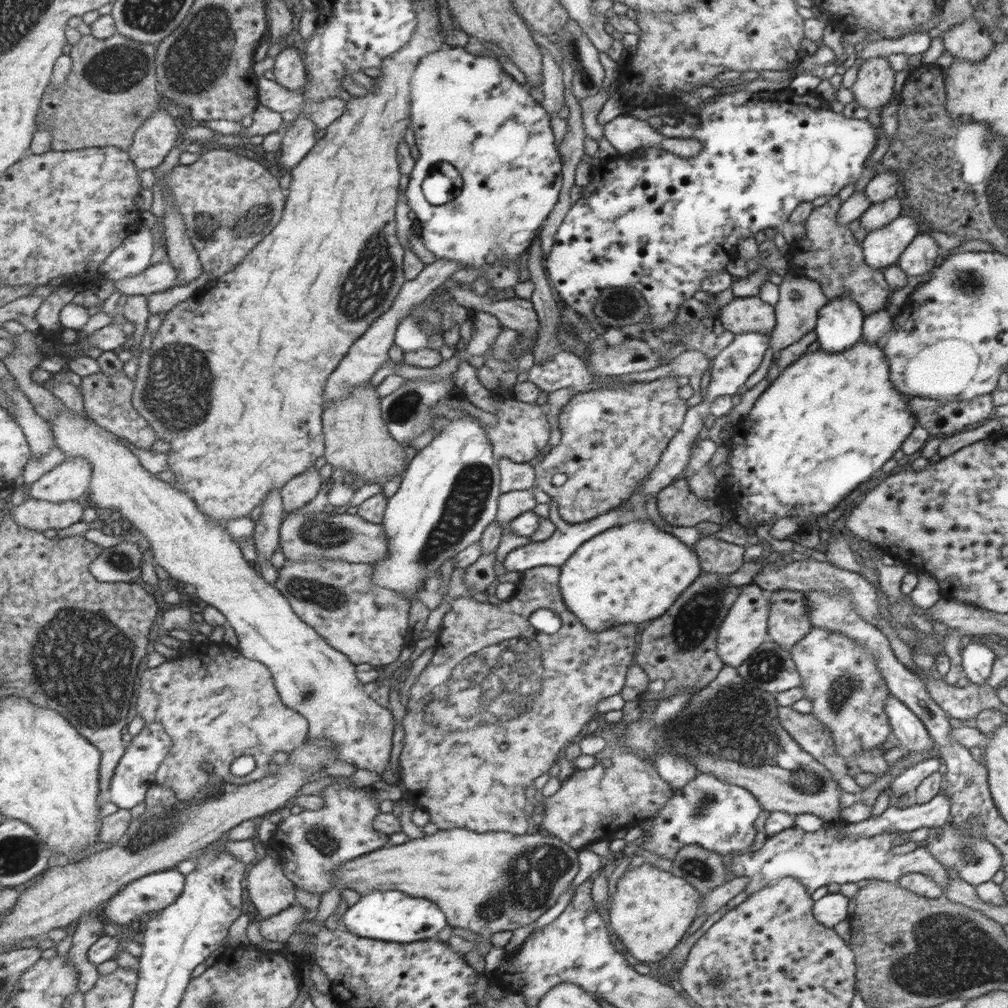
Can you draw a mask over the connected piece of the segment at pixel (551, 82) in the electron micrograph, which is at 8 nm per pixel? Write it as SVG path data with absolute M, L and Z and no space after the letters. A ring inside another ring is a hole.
M541 50L541 78L539 88L543 94L542 107L549 116L557 115L564 105L562 83L564 80L560 66L546 50Z

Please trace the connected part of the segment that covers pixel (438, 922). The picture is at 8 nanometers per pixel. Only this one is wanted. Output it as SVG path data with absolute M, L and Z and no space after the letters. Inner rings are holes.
M374 890L369 894L361 895L361 899L349 907L344 914L344 923L348 930L357 936L385 942L411 943L421 941L421 938L435 937L439 930L445 928L445 916L429 900L411 898L397 890L391 890L391 892Z

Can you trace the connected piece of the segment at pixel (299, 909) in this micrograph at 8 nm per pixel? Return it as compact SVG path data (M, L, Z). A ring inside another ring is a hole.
M305 906L289 907L271 918L263 919L259 932L267 941L277 941L283 945L298 932L298 926L307 920L307 912L309 910Z

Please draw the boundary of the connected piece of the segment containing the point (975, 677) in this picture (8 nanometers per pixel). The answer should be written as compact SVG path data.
M968 643L960 652L961 666L967 680L972 684L985 685L995 655L980 643Z

